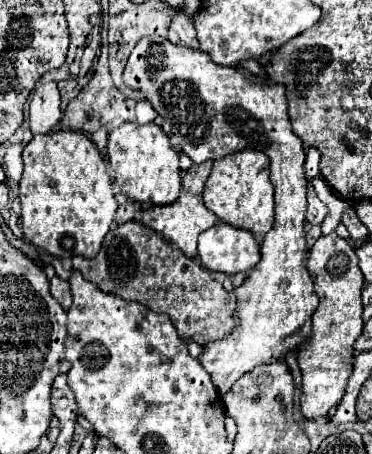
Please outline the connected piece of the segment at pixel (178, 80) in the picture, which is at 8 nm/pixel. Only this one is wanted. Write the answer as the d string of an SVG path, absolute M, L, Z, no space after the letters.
M142 39L124 69L124 81L132 89L138 89L156 109L156 113L164 119L164 131L176 137L176 143L182 151L194 161L204 163L206 159L216 161L226 157L228 153L236 153L242 149L256 149L268 155L270 159L270 181L274 185L274 199L276 199L276 221L274 227L266 233L260 253L260 263L248 273L244 283L236 287L238 297L238 319L240 327L226 339L218 343L210 343L204 347L200 355L200 363L212 377L212 383L220 397L225 396L232 385L240 379L244 371L254 369L256 365L284 361L286 353L298 347L310 335L310 317L318 307L318 297L314 293L312 277L306 269L308 259L308 245L306 245L306 175L304 175L304 161L306 153L302 149L302 139L294 135L290 119L288 119L288 101L286 91L282 85L278 89L266 89L272 85L268 79L260 79L244 69L238 67L224 67L216 65L206 53L172 45L170 41L164 43L150 43Z

